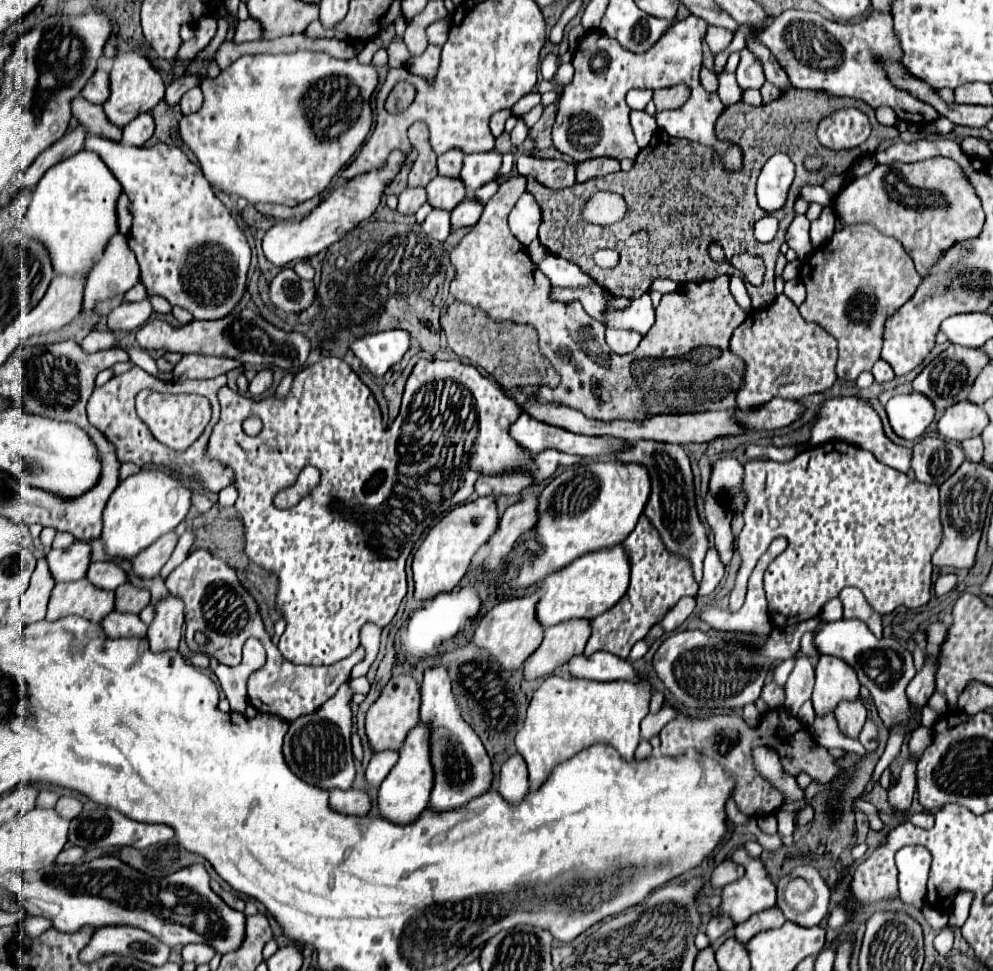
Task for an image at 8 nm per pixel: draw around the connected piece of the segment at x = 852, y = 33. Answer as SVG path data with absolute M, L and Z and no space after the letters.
M785 11L771 19L771 23L755 39L775 55L797 89L823 89L831 95L855 97L875 109L879 105L889 105L895 109L899 119L917 125L931 123L937 117L937 111L929 103L917 99L905 89L897 89L887 75L887 61L895 61L903 67L903 49L889 13L873 11L869 19L857 25L843 25L827 21L819 13Z

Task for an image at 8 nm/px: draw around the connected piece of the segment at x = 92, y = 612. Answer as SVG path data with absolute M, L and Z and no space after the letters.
M87 579L75 583L57 583L47 605L47 621L77 615L93 623L101 623L113 611L115 595L95 589Z

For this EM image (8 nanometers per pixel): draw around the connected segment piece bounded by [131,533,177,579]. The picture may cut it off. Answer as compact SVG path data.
M167 533L167 537L161 537L159 541L155 541L155 545L151 545L151 549L147 549L147 553L139 553L139 557L135 557L135 561L131 561L133 573L141 579L157 577L159 571L163 569L163 565L169 561L175 545L177 545L175 533Z

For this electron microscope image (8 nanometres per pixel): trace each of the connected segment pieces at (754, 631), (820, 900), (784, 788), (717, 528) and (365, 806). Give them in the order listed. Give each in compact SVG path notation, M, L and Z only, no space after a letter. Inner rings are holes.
M777 537L773 541L773 549L767 549L757 567L753 569L751 577L749 577L749 591L747 591L747 599L745 599L745 605L737 611L737 613L729 613L727 609L717 609L717 607L711 607L703 613L703 621L707 621L713 629L721 631L721 633L739 633L739 635L751 635L751 637L757 637L757 639L767 639L769 633L772 631L772 623L770 620L768 608L767 608L767 599L765 599L765 589L763 589L763 573L765 569L769 567L769 563L779 555L783 553L787 547L787 539L785 537Z
M803 865L803 867L795 867L789 875L781 877L779 883L777 883L777 905L779 909L783 911L783 915L793 921L793 923L799 923L803 927L813 927L813 925L819 925L821 919L827 915L829 911L829 887L827 883L823 881L823 877L819 875L819 871L815 867L809 867L809 865ZM793 877L803 877L809 887L815 891L815 901L813 905L807 909L807 911L797 911L791 907L786 901L785 889L787 881L793 879Z
M755 747L753 763L757 773L761 773L761 777L765 777L771 785L775 785L775 789L783 793L785 803L795 803L805 799L805 791L799 787L797 779L783 769L779 755L771 747Z
M707 495L705 499L705 519L715 535L715 545L719 549L721 561L727 565L733 555L733 535L731 535L731 519L733 511L727 505L719 505L719 497Z
M331 789L329 791L329 807L343 815L367 815L371 809L371 799L365 791Z

